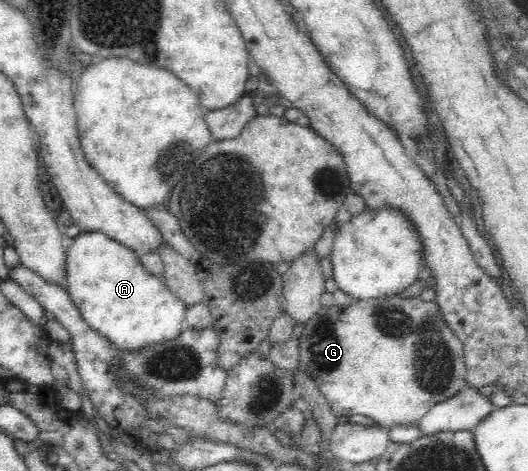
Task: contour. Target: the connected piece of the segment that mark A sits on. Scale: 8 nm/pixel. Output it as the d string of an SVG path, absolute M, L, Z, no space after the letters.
M82 232L66 244L67 293L85 323L112 343L114 350L139 352L179 338L184 329L187 305L163 282L142 267L132 250L100 232Z

